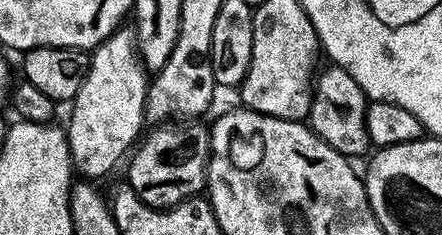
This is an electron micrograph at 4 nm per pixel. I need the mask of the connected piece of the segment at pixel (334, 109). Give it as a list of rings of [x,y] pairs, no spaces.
[[[329,64],[326,67],[325,71],[322,69],[316,75],[313,84],[313,99],[307,125],[324,142],[331,144],[331,148],[335,148],[335,152],[344,154],[350,160],[357,160],[360,154],[368,155],[371,150],[365,119],[369,102],[365,93],[359,88],[359,84],[355,84],[355,80],[342,66]]]

